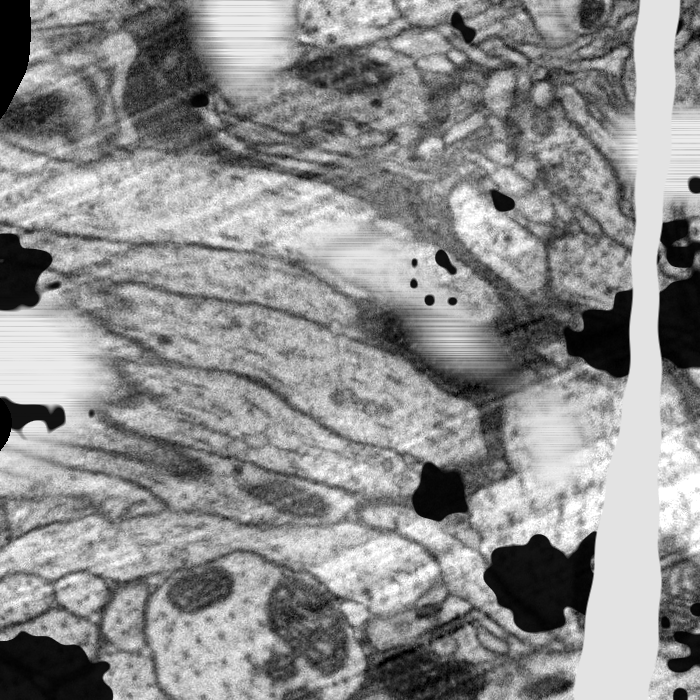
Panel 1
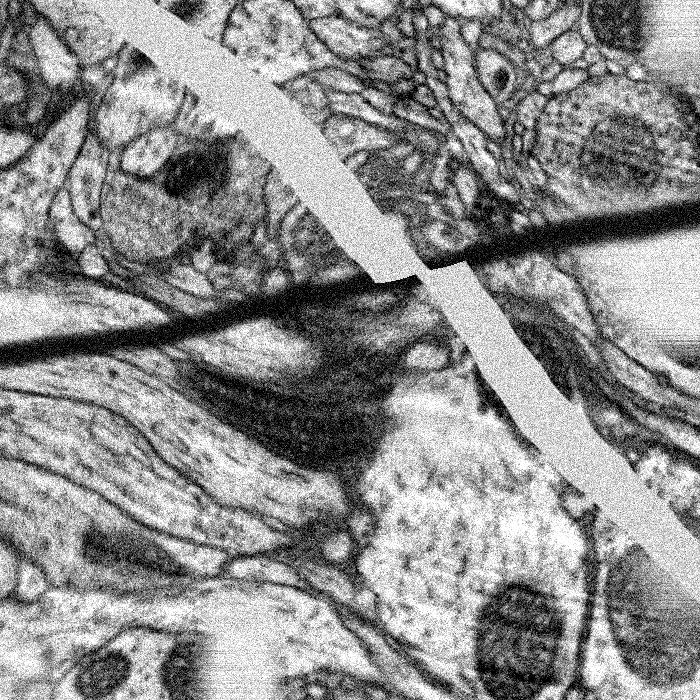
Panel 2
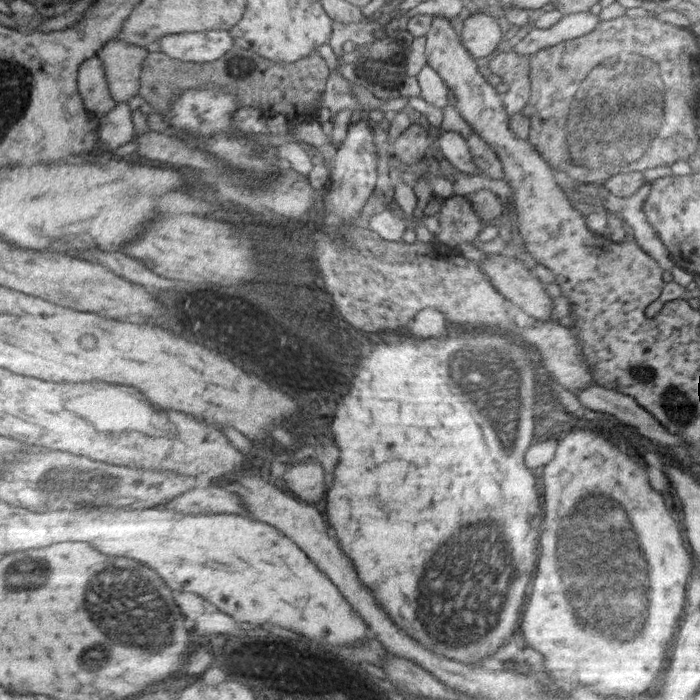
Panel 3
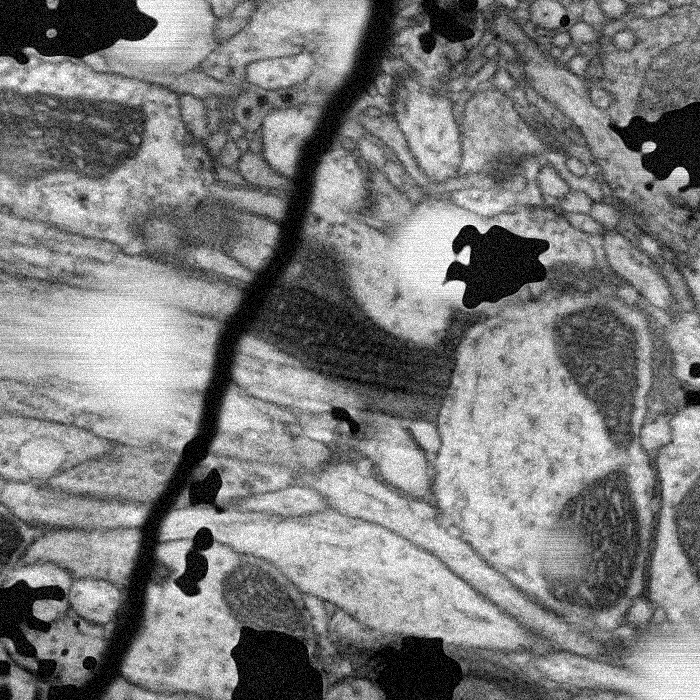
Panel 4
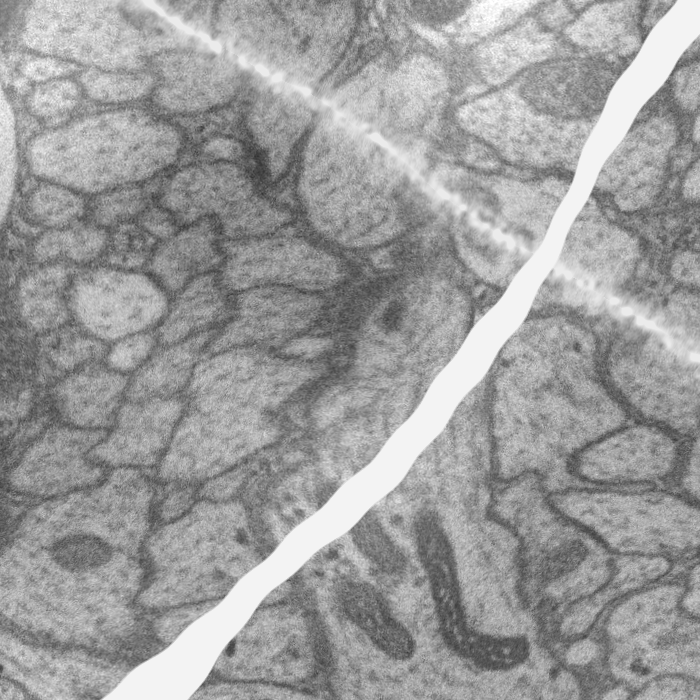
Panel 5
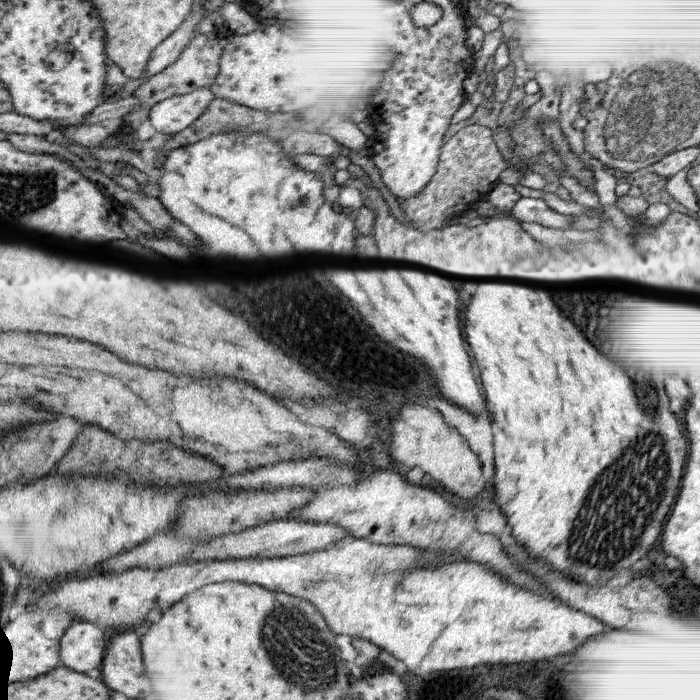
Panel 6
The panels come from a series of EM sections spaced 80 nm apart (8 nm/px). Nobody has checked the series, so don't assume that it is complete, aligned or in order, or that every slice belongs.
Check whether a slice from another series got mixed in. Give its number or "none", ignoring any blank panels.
5

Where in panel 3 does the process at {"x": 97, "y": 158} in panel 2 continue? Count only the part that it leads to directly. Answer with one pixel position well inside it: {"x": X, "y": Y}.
{"x": 124, "y": 60}

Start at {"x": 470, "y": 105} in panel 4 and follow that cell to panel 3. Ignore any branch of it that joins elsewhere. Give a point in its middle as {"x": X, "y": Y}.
{"x": 413, "y": 142}

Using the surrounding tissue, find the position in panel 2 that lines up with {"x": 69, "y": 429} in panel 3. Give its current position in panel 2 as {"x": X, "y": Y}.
{"x": 89, "y": 453}

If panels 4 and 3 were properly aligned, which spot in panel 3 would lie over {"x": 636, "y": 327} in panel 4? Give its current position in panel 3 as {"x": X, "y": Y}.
{"x": 534, "y": 350}

